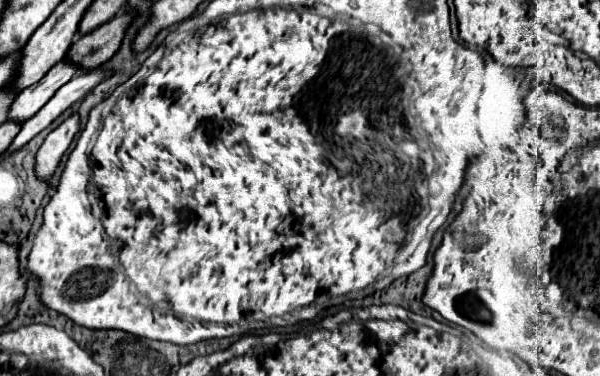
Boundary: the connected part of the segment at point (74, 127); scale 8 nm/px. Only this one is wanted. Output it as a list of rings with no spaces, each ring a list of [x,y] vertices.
[[[73,112],[67,120],[63,120],[59,124],[59,128],[55,128],[53,132],[47,134],[43,146],[37,152],[37,166],[35,166],[35,172],[41,180],[51,178],[63,152],[69,148],[69,144],[73,142],[77,132],[79,132],[79,114]]]

